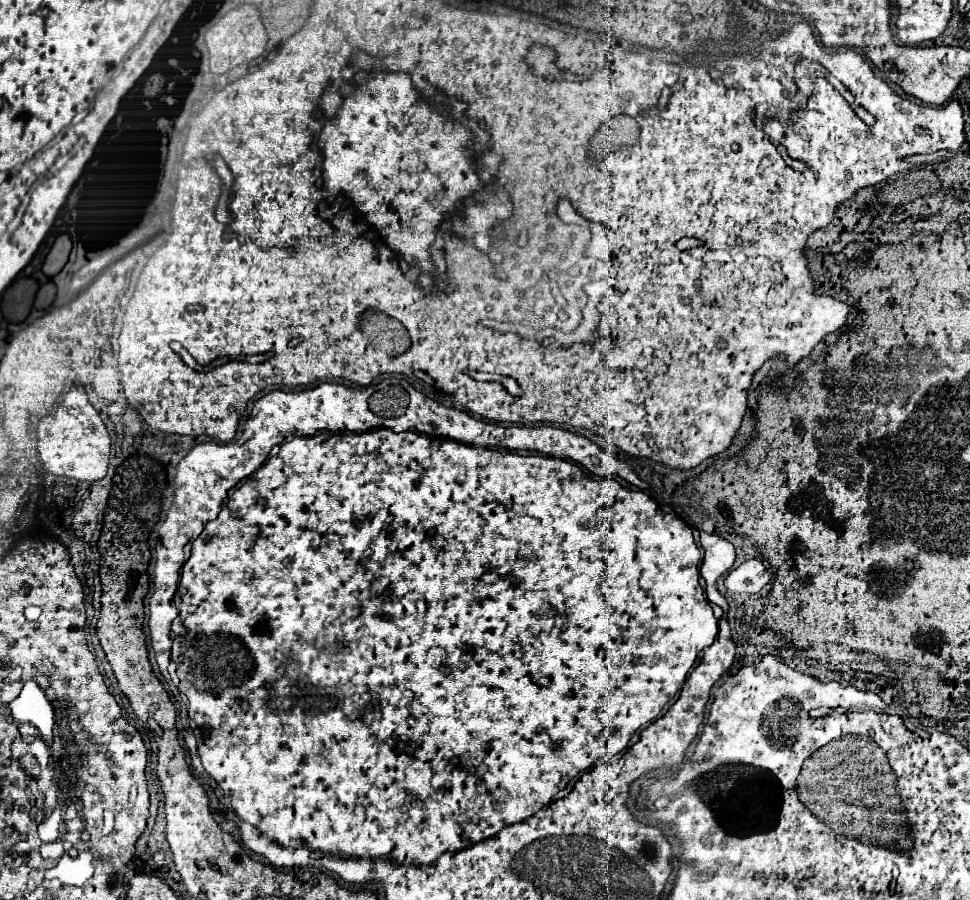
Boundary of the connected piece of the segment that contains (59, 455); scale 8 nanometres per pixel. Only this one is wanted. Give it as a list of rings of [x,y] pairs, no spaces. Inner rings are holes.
[[[74,385],[54,413],[38,419],[38,467],[42,475],[62,475],[76,481],[94,483],[102,479],[108,471],[110,457],[110,435],[98,415],[90,405],[82,385]]]

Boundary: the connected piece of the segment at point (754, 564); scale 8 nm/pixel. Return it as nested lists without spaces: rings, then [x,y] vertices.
[[[750,559],[744,561],[740,567],[732,569],[726,579],[724,585],[730,593],[758,593],[766,583],[770,583],[772,575],[768,573],[766,565],[760,559]]]

